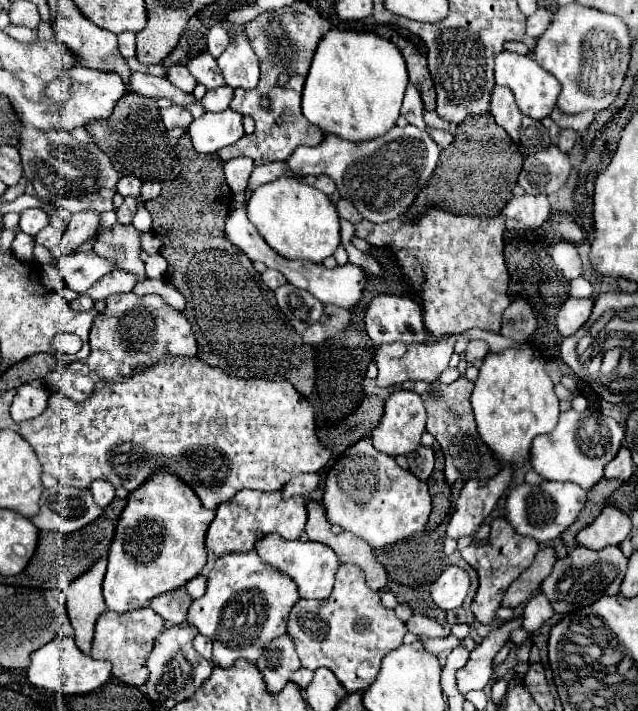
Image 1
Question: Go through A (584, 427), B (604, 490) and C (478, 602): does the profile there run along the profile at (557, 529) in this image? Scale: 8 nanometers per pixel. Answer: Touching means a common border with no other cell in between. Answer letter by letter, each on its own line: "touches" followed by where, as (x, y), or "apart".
A: touches (567, 481)
B: touches (578, 514)
C: touches (521, 533)

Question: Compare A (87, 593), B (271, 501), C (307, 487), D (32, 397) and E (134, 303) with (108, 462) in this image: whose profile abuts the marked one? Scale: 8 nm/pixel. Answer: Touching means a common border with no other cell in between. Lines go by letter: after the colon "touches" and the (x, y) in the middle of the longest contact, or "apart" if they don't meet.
A: apart
B: touches (247, 488)
C: touches (297, 475)
D: touches (37, 415)
E: touches (119, 379)

